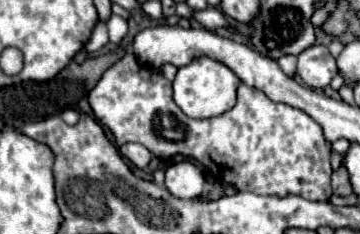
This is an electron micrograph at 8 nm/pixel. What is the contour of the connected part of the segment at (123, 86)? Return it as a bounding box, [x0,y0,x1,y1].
[89,51,333,201]

